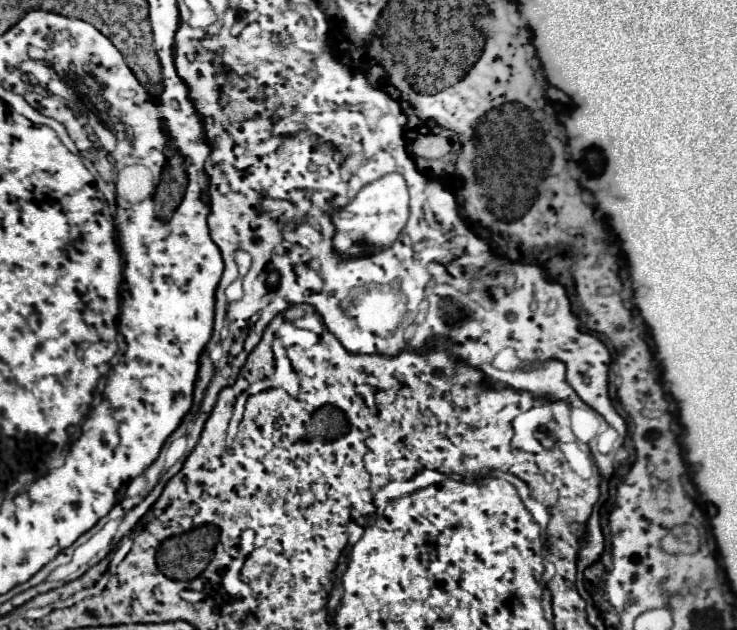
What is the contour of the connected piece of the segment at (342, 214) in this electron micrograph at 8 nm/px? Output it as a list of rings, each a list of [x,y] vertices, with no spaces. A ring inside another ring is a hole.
[[[387,174],[367,184],[347,206],[335,212],[333,222],[336,231],[333,246],[337,252],[345,256],[361,256],[369,252],[369,248],[391,246],[397,240],[399,232],[405,228],[407,220],[409,220],[407,182],[401,174]],[[361,238],[369,238],[369,240],[363,240],[361,244]]]

